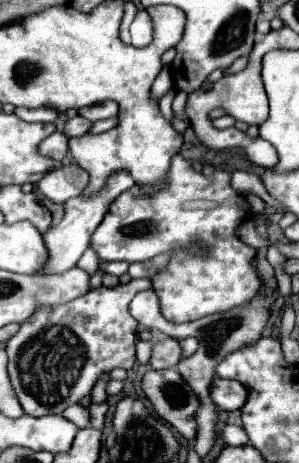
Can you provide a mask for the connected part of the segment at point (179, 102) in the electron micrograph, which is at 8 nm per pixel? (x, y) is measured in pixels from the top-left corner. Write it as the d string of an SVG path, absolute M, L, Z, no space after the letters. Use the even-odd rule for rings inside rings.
M178 91L172 103L172 110L174 114L184 119L188 119L185 112L187 98L188 94L186 92Z

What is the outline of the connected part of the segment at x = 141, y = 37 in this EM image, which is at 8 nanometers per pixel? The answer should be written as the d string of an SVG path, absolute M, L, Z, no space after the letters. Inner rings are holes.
M138 8L130 26L130 34L132 34L132 46L136 48L148 46L152 42L152 20L144 8Z

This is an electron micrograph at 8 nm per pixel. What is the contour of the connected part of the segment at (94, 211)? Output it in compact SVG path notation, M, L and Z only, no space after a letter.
M116 172L114 176L110 176L110 184L106 184L104 192L100 192L98 196L94 196L90 200L82 200L82 196L70 198L64 204L64 208L66 208L64 220L44 234L44 244L48 248L48 262L44 264L42 274L62 274L62 272L70 270L80 260L80 256L88 250L90 236L98 228L98 224L102 222L102 218L104 218L108 206L112 204L112 200L116 196L120 196L124 190L130 190L132 186L134 186L134 180L128 172Z

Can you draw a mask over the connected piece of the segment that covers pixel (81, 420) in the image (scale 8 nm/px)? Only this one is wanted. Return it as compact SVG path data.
M72 404L66 408L66 412L62 414L64 418L68 418L70 422L74 422L78 428L86 428L90 426L90 414L88 414L88 408L80 406L80 404Z

